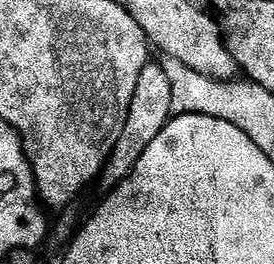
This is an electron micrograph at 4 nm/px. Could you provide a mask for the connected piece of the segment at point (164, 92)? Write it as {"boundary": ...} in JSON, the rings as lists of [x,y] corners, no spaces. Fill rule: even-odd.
{"boundary":[[[148,63],[141,71],[141,79],[137,79],[137,91],[133,91],[129,119],[125,123],[125,131],[121,135],[111,159],[107,163],[107,168],[101,174],[102,184],[114,187],[127,180],[133,167],[137,167],[137,159],[141,159],[141,155],[145,155],[149,143],[153,143],[153,139],[157,139],[157,135],[161,135],[161,131],[171,120],[172,103],[173,87],[169,85],[169,75],[165,75],[162,64]]]}

